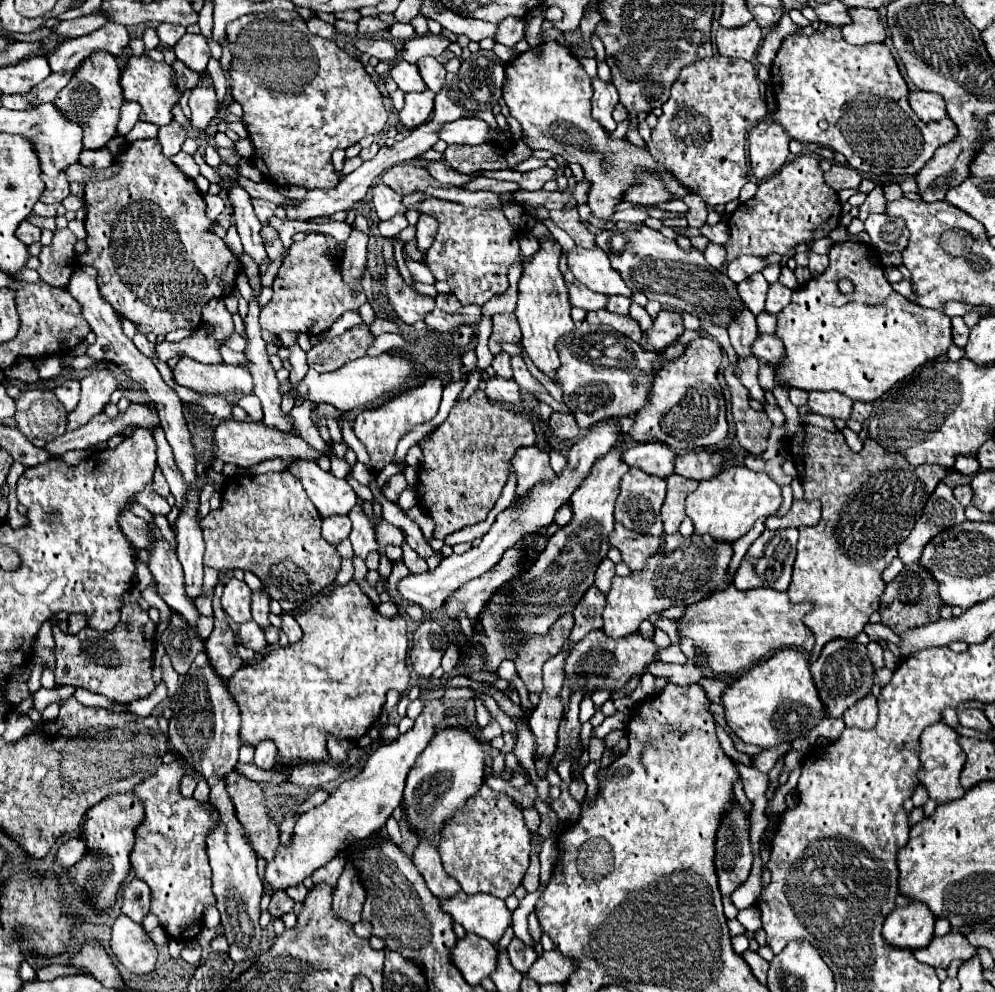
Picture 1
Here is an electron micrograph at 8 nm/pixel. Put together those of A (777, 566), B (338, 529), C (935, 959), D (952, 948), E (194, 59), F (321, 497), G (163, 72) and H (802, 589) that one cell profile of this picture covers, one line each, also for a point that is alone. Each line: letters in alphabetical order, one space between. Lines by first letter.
A
B
C D
E
F
G
H

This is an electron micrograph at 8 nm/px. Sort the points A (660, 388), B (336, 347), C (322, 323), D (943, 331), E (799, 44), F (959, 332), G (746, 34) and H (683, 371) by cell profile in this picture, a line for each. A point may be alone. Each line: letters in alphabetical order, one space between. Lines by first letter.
A H
B
C
D
E
F
G

